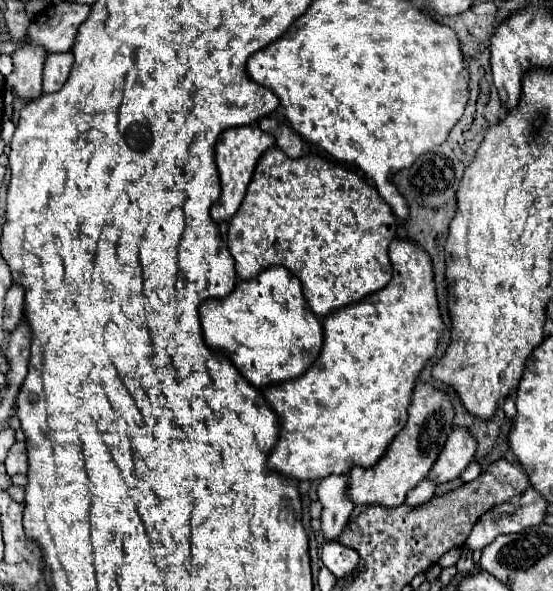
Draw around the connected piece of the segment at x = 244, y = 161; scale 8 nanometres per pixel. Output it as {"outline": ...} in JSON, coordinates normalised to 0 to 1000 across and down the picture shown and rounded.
{"outline":[[[465,210],[414,217],[396,230],[392,247],[389,247],[389,274],[392,274],[392,288],[396,288],[396,301],[400,301],[400,335],[392,338],[392,349],[382,352],[382,369],[389,376],[418,372],[418,365],[432,355],[447,311],[458,294],[458,284],[461,284],[465,271],[472,267],[472,261],[479,254],[486,254],[490,247],[497,247],[497,230],[486,223],[476,223]]]}

